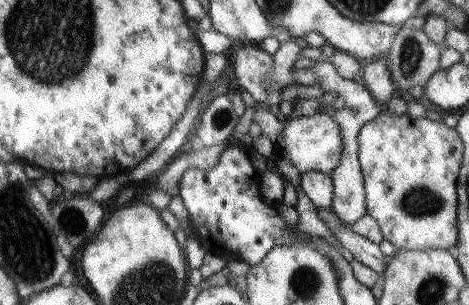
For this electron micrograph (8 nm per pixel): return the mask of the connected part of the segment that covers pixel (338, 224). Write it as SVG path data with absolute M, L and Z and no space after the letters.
M317 208L317 212L318 218L328 226L328 230L332 232L334 238L346 250L350 250L353 258L371 268L376 275L382 278L389 259L382 253L380 247L347 227L331 208Z

